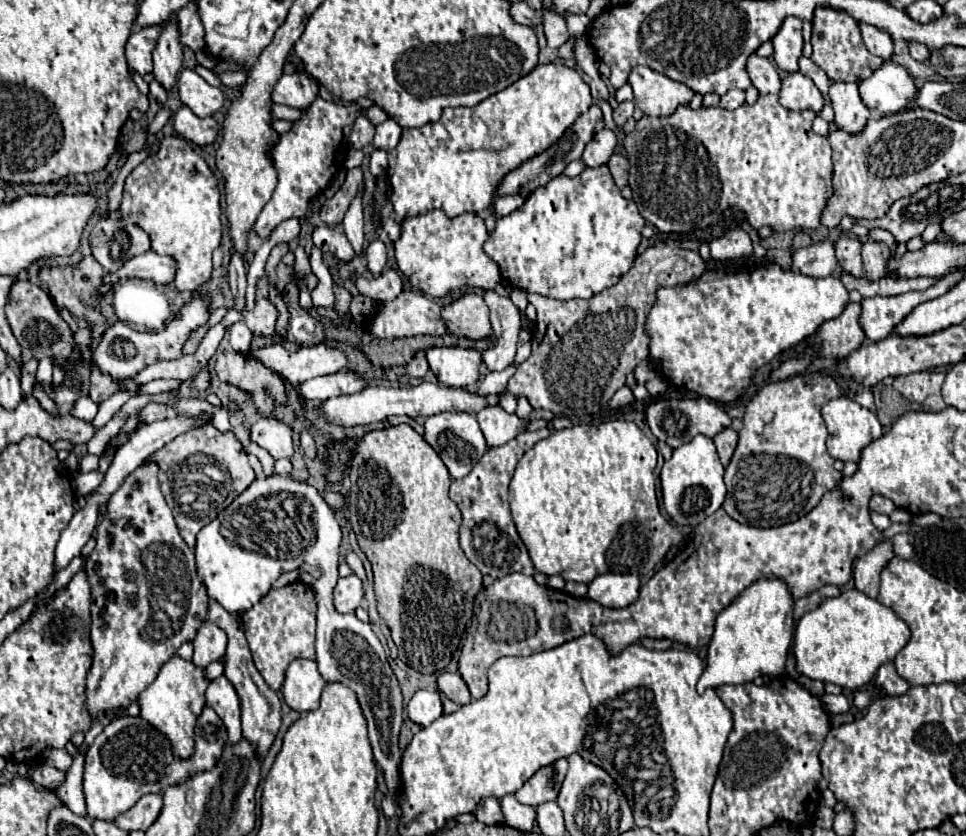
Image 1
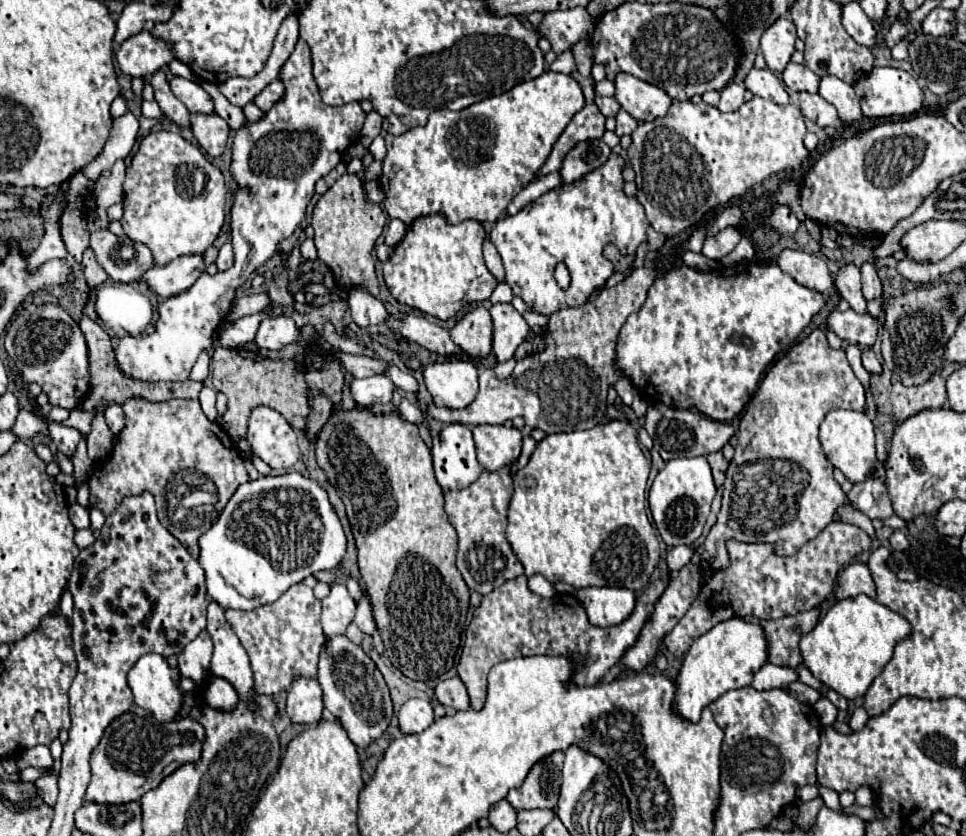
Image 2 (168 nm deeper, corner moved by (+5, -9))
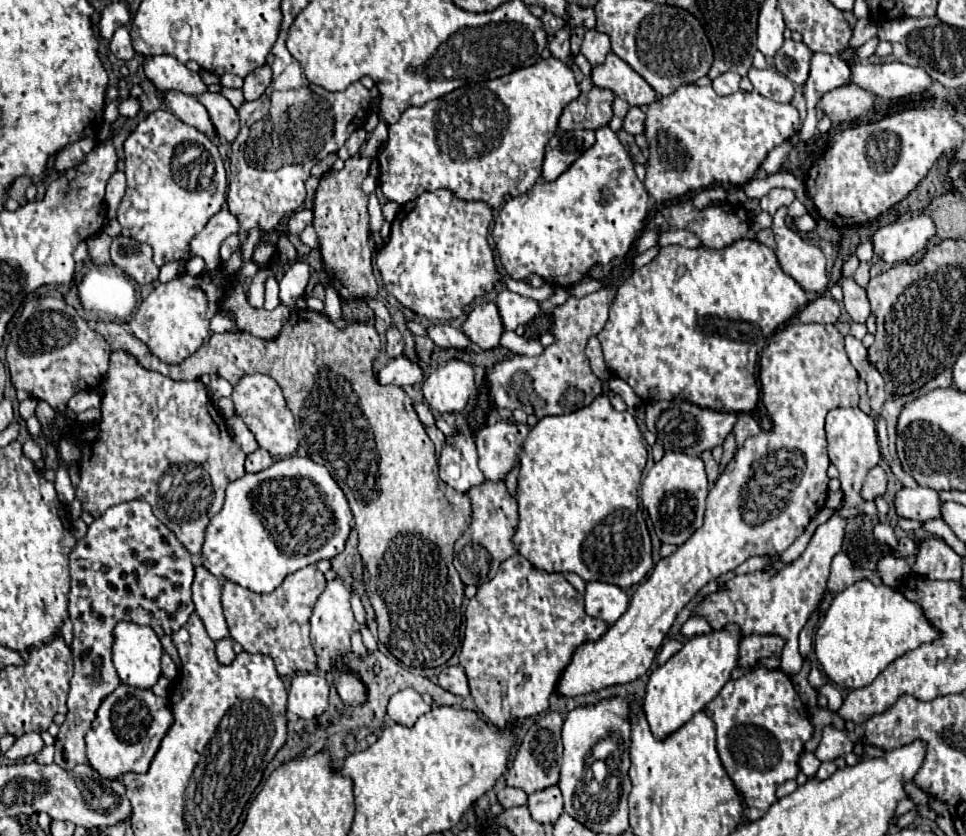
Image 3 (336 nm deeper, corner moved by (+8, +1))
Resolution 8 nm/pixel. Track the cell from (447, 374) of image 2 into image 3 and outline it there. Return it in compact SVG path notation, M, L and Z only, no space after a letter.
M455 359L437 367L423 383L425 403L443 415L461 413L475 391L477 385L473 379L473 367Z

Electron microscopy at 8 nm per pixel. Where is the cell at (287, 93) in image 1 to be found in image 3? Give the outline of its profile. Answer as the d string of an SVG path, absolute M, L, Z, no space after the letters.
M263 65L263 67L253 69L243 81L245 81L243 83L245 101L259 99L265 93L265 89L269 87L269 83L271 83L271 69L269 69L269 65Z

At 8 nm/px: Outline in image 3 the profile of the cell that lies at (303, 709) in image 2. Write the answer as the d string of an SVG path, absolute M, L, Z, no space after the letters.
M297 675L289 689L287 711L301 719L315 719L329 707L329 683L323 675Z

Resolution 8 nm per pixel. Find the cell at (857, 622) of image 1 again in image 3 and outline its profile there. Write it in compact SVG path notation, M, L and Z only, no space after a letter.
M865 579L833 597L827 615L815 631L813 647L831 683L857 689L869 685L893 659L939 637L941 631L931 625L919 603L905 599L901 591L889 585L875 585Z

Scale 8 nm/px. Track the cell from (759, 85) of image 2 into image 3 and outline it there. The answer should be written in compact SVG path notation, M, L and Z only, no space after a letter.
M751 67L749 79L751 79L751 83L753 83L753 87L759 95L763 95L767 99L773 99L777 103L791 103L791 99L795 95L793 83L775 69L755 69L755 67Z

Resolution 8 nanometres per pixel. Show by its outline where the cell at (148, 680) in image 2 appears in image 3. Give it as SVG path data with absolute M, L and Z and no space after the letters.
M119 621L115 625L113 665L123 683L129 683L133 687L149 687L151 689L157 683L157 679L161 677L161 655L163 655L163 645L151 627L127 623L127 621Z

